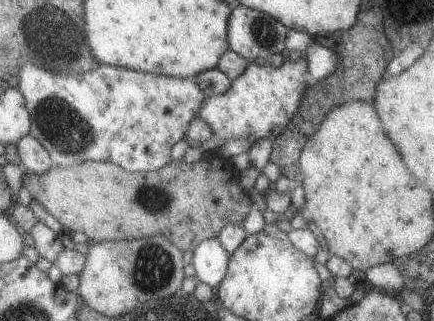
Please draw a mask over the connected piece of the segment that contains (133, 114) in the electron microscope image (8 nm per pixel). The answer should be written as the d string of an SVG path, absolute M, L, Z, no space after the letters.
M28 61L18 69L17 76L17 89L22 93L32 119L30 134L42 143L53 164L60 167L96 161L114 163L128 172L161 169L172 161L172 147L185 139L190 121L199 117L202 101L206 98L195 78L158 76L104 64L88 73L54 75Z

